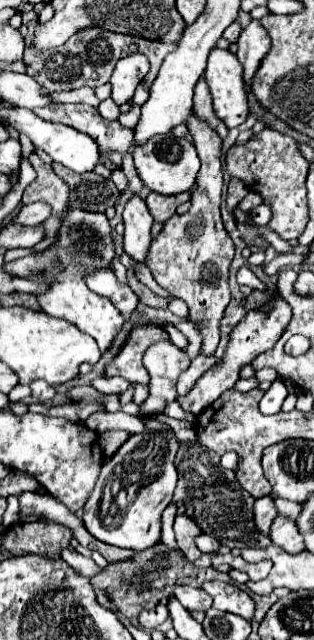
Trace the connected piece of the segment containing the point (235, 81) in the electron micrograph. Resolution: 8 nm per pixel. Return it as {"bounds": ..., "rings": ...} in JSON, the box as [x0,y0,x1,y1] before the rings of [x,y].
{"bounds":[204,47,248,129],"rings":[[[214,47],[208,57],[208,67],[204,71],[208,83],[214,111],[228,129],[238,127],[248,117],[248,101],[242,85],[242,65],[238,57],[228,51]]]}

